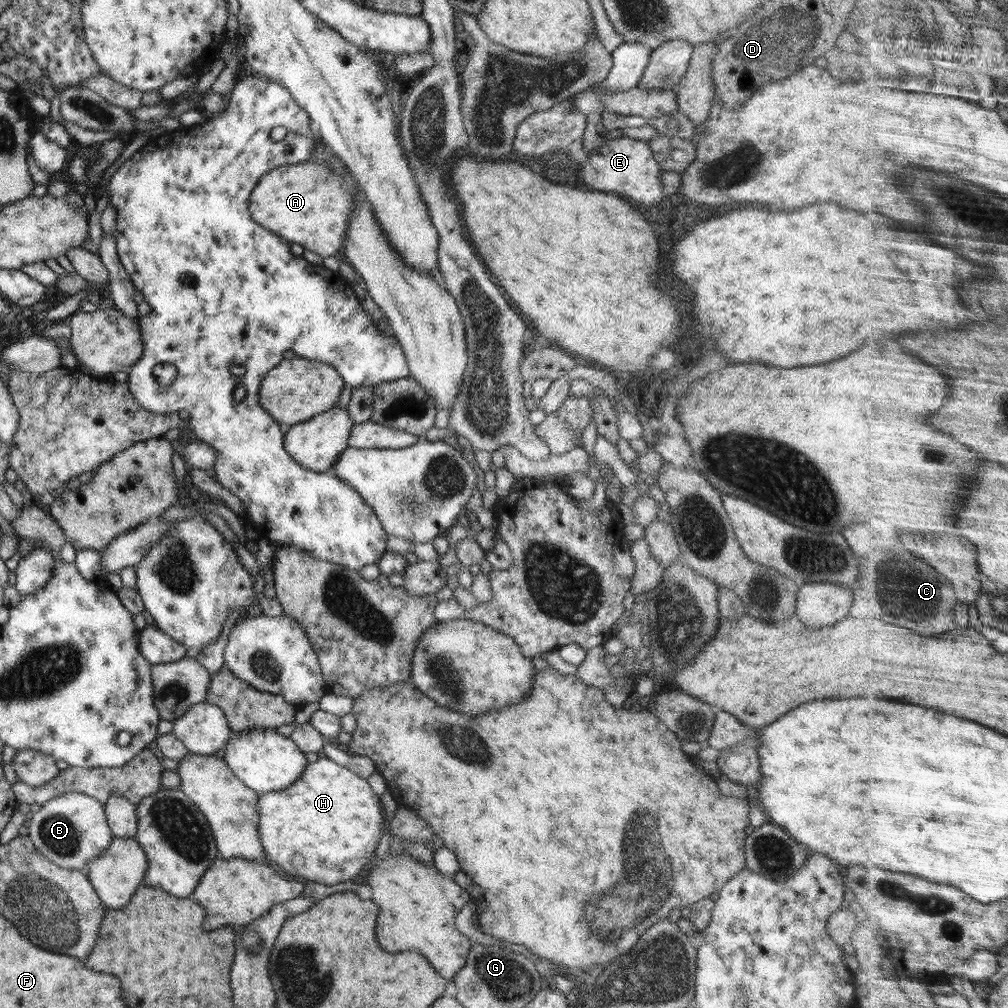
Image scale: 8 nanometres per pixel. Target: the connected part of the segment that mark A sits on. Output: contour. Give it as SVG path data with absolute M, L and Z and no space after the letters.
M311 160L282 165L265 172L248 199L248 212L254 222L289 240L304 250L324 258L341 250L349 220L355 209L358 183L345 168L335 172L331 166Z

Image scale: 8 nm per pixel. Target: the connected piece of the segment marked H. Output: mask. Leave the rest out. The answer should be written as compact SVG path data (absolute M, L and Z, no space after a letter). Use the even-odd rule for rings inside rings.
M320 755L316 762L308 763L306 768L304 768L304 772L300 775L300 778L295 780L295 783L288 785L288 788L269 793L259 793L257 797L257 827L259 828L260 842L265 850L265 856L268 860L272 860L276 866L280 866L282 870L290 875L295 875L297 877L302 876L308 880L312 880L312 882L318 882L320 884L330 886L338 884L339 882L346 882L348 878L352 880L354 876L358 876L364 868L371 866L371 864L376 860L375 850L378 846L378 841L382 836L382 826L384 826L384 815L382 813L380 796L370 789L370 785L366 779L358 777L356 773L340 764L337 764L331 759L328 759L328 757Z

